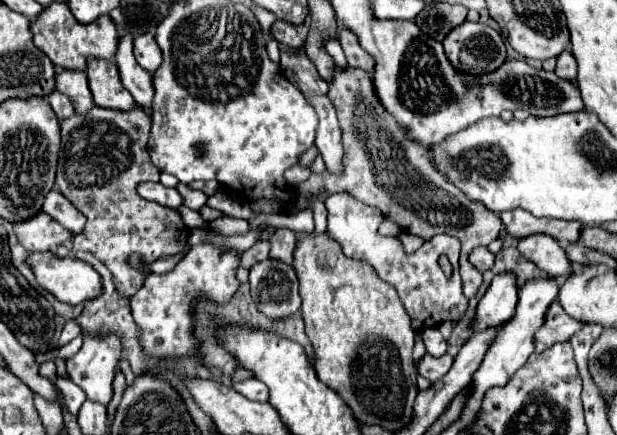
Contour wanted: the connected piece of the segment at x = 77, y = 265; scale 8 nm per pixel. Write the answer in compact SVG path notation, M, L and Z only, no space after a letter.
M47 251L47 253L29 253L27 263L31 265L31 269L37 277L37 283L63 303L81 305L81 303L87 303L87 301L91 301L103 293L101 275L91 265L87 265L79 259L71 259L71 257L59 259L51 251Z

